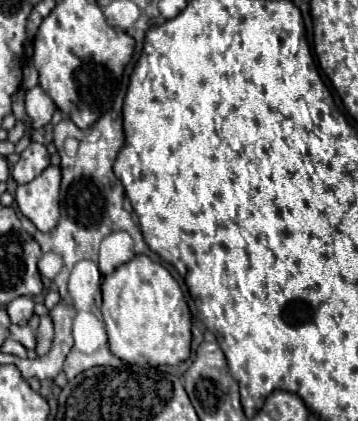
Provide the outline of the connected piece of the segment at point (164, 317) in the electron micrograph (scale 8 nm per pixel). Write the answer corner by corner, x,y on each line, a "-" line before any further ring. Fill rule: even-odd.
140,254
102,280
102,316
110,352
128,365
176,366
190,356
192,316
182,288
158,262

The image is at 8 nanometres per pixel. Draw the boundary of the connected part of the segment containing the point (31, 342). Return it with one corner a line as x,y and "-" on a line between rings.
34,316
34,318
32,318
28,324
24,324
24,326
12,324
12,326
10,326
10,338
18,340
20,344
24,344
28,350
34,350
34,348
36,348
38,322
40,322
40,316

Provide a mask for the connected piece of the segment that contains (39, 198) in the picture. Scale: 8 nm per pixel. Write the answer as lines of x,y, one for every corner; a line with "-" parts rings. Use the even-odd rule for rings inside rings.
48,166
30,184
18,186
16,204
40,232
50,232
60,220
60,168

